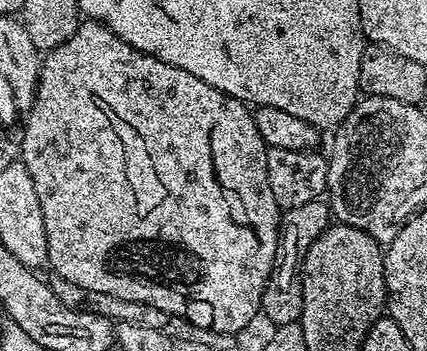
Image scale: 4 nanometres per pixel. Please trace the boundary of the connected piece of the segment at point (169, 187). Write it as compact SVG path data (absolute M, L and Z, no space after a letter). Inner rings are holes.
M87 19L80 23L72 37L65 39L65 43L50 50L42 58L39 86L35 88L35 103L26 110L25 117L27 122L23 125L21 136L21 160L29 175L33 175L33 187L37 187L37 199L41 199L47 265L55 268L56 278L77 283L77 287L82 289L105 291L105 295L117 295L117 299L129 299L157 307L166 313L185 317L197 327L205 327L215 333L238 335L255 316L260 316L259 304L267 280L271 278L271 268L275 266L275 253L279 250L281 210L269 187L268 148L261 139L261 131L257 131L257 123L247 102L225 95L217 91L217 87L209 87L205 79L197 79L197 75L189 75L189 71L181 71L181 67L173 67L153 55L137 51L137 47L125 43L125 39L113 35L109 27ZM107 83L111 83L109 87L113 89L131 89L131 97L121 97L121 103L127 109L125 113L113 107L101 107L97 111L99 99L93 99L91 103L91 93L95 89L107 89L103 87Z

